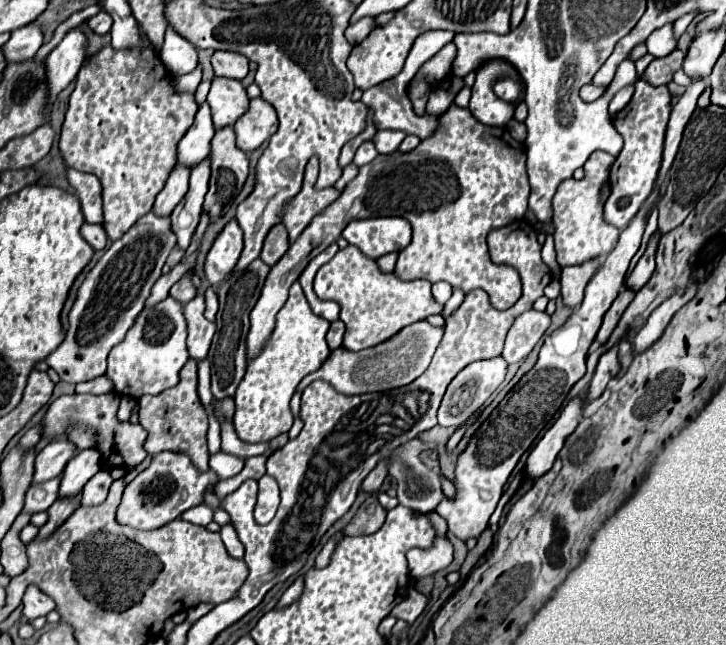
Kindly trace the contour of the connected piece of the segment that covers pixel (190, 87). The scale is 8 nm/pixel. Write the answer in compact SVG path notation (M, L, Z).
M197 66L193 72L189 72L185 76L175 78L173 86L175 86L175 92L195 92L199 82L201 82L201 66Z

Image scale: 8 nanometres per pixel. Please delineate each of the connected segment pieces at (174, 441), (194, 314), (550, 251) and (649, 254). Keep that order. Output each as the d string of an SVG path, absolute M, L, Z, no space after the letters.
M189 358L187 364L183 366L181 380L177 386L163 390L163 394L155 394L155 396L145 394L137 402L141 406L139 422L149 432L147 442L144 444L148 454L155 456L165 450L185 452L201 472L209 470L209 452L207 452L209 418L197 394L197 362L193 358Z
M201 294L195 296L191 302L187 302L183 308L183 314L187 320L187 330L189 330L187 348L195 360L201 360L207 356L211 338L215 334L215 324L203 316L203 310L205 310L205 300Z
M546 234L546 240L541 250L541 257L542 257L543 262L547 264L547 266L549 267L551 271L560 269L560 266L558 265L556 261L554 239L551 234Z
M657 230L657 232L651 236L651 240L649 240L649 244L647 244L647 248L645 248L645 254L639 258L635 270L631 272L631 276L629 276L629 280L627 280L627 286L629 286L629 288L639 290L639 288L643 286L643 282L649 280L651 272L655 270L655 250L657 250L659 238L661 238L661 234L659 234L659 230Z

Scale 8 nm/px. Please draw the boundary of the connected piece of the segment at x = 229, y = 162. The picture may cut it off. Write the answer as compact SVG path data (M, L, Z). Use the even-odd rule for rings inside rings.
M231 126L215 130L211 140L211 180L203 208L209 210L211 220L223 214L223 206L231 204L241 192L249 174L249 160L243 150L235 146L235 132Z

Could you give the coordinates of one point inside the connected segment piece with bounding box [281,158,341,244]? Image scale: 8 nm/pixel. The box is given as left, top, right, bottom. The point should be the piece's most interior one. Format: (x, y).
(299, 211)

